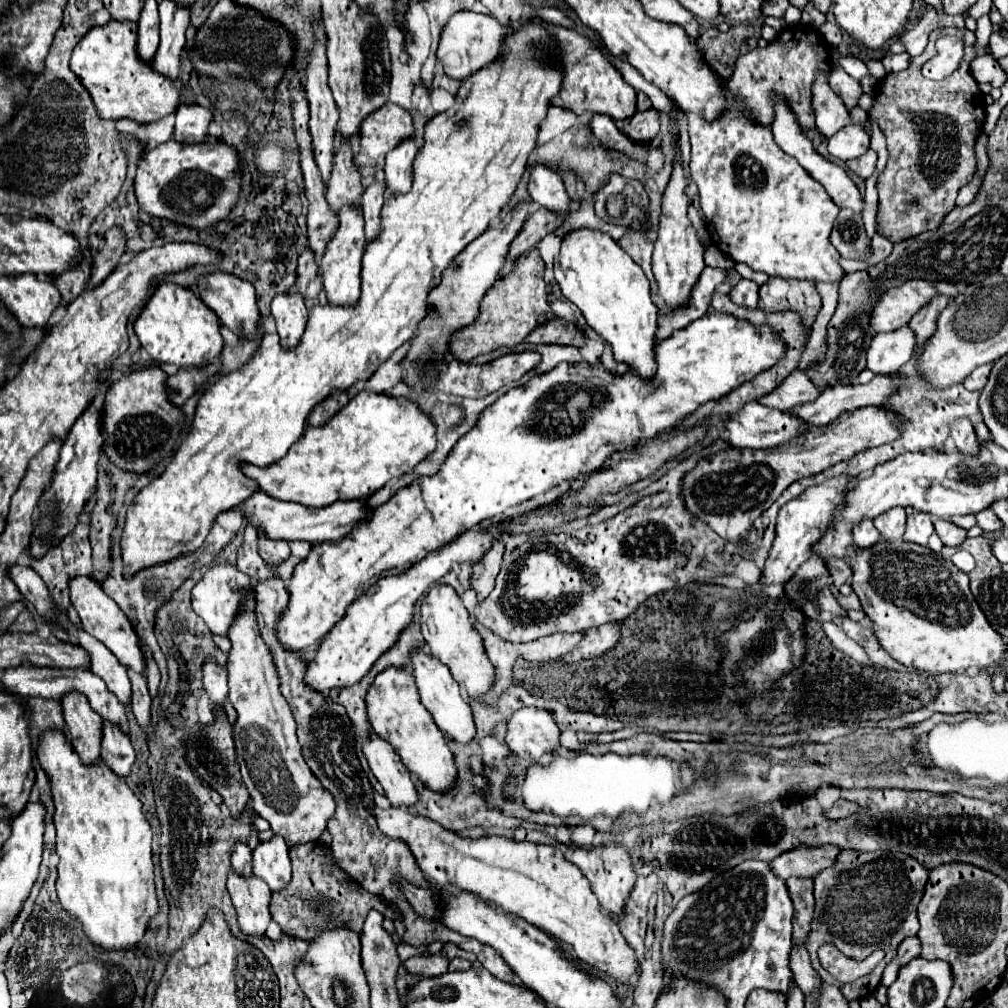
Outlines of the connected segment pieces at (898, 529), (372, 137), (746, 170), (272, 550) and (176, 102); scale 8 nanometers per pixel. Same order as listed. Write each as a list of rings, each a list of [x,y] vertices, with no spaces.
[[[894,507],[890,509],[890,513],[882,513],[882,517],[876,517],[874,527],[880,531],[884,541],[900,539],[906,529],[906,511],[902,507]]]
[[[386,103],[382,109],[378,109],[378,113],[366,117],[360,133],[360,149],[354,157],[362,177],[382,171],[386,153],[412,135],[414,119],[410,111],[396,103]]]
[[[726,111],[718,121],[714,123],[706,123],[702,117],[690,113],[688,115],[688,127],[690,127],[690,143],[692,143],[692,161],[690,161],[690,171],[692,171],[692,179],[698,185],[698,195],[700,195],[700,207],[704,211],[704,219],[706,219],[706,229],[712,235],[712,243],[730,259],[734,259],[736,263],[746,263],[748,267],[752,267],[754,271],[762,271],[766,275],[776,275],[782,279],[808,279],[808,281],[824,281],[824,283],[838,283],[842,281],[842,277],[846,275],[846,271],[840,267],[840,253],[834,249],[834,245],[830,243],[830,233],[834,229],[834,221],[838,217],[838,207],[830,201],[830,197],[826,197],[826,191],[822,189],[822,185],[818,185],[818,181],[814,181],[796,161],[794,157],[790,157],[788,153],[784,153],[774,137],[772,131],[764,125],[756,125],[752,123],[748,117],[744,117],[738,111]]]
[[[260,535],[258,553],[260,553],[260,557],[264,559],[264,563],[270,569],[276,569],[276,567],[280,567],[290,557],[290,545],[286,541],[266,541]]]
[[[110,21],[108,25],[92,27],[80,39],[80,43],[74,47],[70,67],[80,77],[80,81],[84,81],[84,85],[90,91],[90,95],[94,99],[94,105],[96,105],[102,119],[128,117],[128,119],[134,119],[138,123],[152,123],[152,121],[160,121],[166,115],[174,113],[184,103],[194,103],[194,91],[192,91],[190,85],[184,85],[182,89],[178,89],[176,87],[178,79],[172,79],[168,75],[158,73],[152,67],[150,61],[144,61],[144,59],[138,57],[138,53],[136,53],[136,37],[138,37],[138,25],[134,21]]]

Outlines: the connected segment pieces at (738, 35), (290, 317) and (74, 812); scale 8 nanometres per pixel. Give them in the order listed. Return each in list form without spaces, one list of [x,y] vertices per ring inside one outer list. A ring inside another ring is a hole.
[[[734,25],[728,33],[710,27],[698,39],[700,49],[706,61],[720,73],[722,79],[730,79],[734,71],[734,63],[740,55],[748,53],[754,43],[760,39],[760,27],[752,25]]]
[[[296,293],[278,295],[272,301],[272,315],[276,319],[280,345],[284,349],[294,349],[304,335],[308,319],[308,309],[304,305],[304,299],[298,297]]]
[[[46,731],[42,735],[42,743],[38,745],[38,761],[42,765],[42,769],[46,769],[46,773],[52,777],[52,793],[54,793],[54,803],[56,803],[56,813],[54,813],[54,825],[56,825],[56,853],[60,857],[58,863],[58,879],[56,879],[56,891],[58,891],[58,899],[60,903],[66,907],[66,911],[76,917],[82,923],[82,931],[84,935],[98,947],[102,947],[104,951],[128,951],[132,949],[132,945],[136,941],[140,941],[148,929],[150,919],[158,913],[158,897],[156,897],[156,885],[154,885],[154,863],[152,863],[152,829],[150,823],[146,821],[144,813],[142,813],[142,803],[140,799],[134,795],[134,791],[126,785],[126,781],[122,777],[118,777],[114,771],[110,771],[104,763],[96,763],[96,765],[84,765],[78,757],[78,753],[68,745],[66,735],[64,733],[52,733]]]

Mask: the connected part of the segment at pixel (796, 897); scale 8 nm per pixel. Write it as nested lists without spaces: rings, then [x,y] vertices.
[[[790,877],[786,879],[790,889],[790,899],[794,901],[794,937],[792,945],[800,947],[806,945],[808,935],[812,931],[814,919],[814,879],[812,877]]]

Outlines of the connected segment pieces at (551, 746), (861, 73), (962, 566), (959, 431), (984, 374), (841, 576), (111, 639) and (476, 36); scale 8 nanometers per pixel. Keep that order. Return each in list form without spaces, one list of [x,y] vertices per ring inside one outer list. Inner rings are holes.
[[[524,707],[508,721],[506,743],[520,759],[540,761],[542,755],[560,747],[560,729],[550,711]]]
[[[848,55],[848,57],[842,57],[840,63],[846,69],[846,73],[852,75],[854,79],[858,79],[858,81],[862,81],[864,77],[872,77],[870,71],[868,71],[868,67],[866,67],[866,63],[862,59],[858,59],[858,57],[850,57]]]
[[[962,549],[952,555],[951,561],[956,567],[958,567],[958,569],[965,573],[972,571],[976,565],[972,555],[970,555],[967,551],[962,551]]]
[[[956,421],[952,425],[952,439],[954,439],[954,445],[956,449],[962,453],[962,455],[968,455],[968,457],[978,457],[980,453],[980,443],[976,439],[976,433],[972,429],[972,423],[970,421]]]
[[[988,363],[988,365],[980,365],[980,367],[976,367],[976,369],[964,379],[964,387],[970,389],[970,391],[980,391],[980,389],[986,385],[986,381],[988,381],[990,369],[992,369],[990,363]]]
[[[832,559],[832,561],[828,561],[828,571],[832,575],[832,581],[834,581],[836,589],[840,589],[852,577],[852,567],[848,565],[846,559]]]
[[[74,577],[70,581],[70,599],[72,599],[74,609],[78,611],[78,615],[82,619],[82,629],[86,633],[90,633],[94,639],[102,641],[118,657],[118,661],[122,661],[122,665],[144,675],[146,659],[144,659],[144,651],[140,647],[138,633],[136,633],[132,621],[126,617],[126,613],[122,613],[118,603],[112,597],[108,597],[102,591],[102,587],[90,577]]]
[[[458,11],[450,17],[446,23],[442,37],[440,37],[440,47],[438,47],[438,59],[444,65],[444,73],[456,81],[468,79],[472,73],[478,69],[486,67],[492,63],[500,51],[500,43],[506,33],[512,33],[518,28],[520,23],[513,23],[507,27],[502,27],[494,17],[474,13],[474,11]]]

